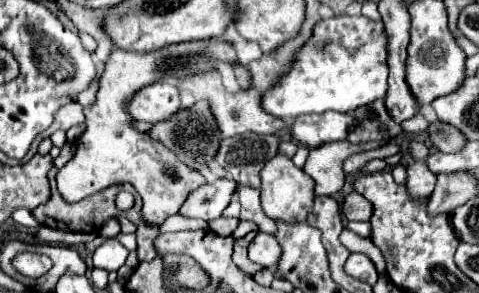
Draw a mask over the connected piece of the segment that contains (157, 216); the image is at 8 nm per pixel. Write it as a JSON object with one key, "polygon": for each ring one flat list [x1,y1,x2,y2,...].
{"polygon":[[198,39,186,41,178,45,166,45,162,49,150,53,136,53,114,49,110,59,106,61,106,69,98,79,98,99,96,105,86,107,86,131,76,143,74,157,60,169,56,181,60,195,68,201,82,201,84,197,96,195,110,185,116,183,130,183,140,191,144,201,142,219,148,225,160,225,166,217,176,215,180,209,180,201,188,197,192,189,204,185,206,179,182,163,174,151,170,151,164,143,152,139,148,133,140,133,132,127,132,117,126,109,128,101,138,93,142,87,148,87,162,79,166,73,170,77,190,77,204,71,212,71,216,61,238,63,234,43,226,39]]}

